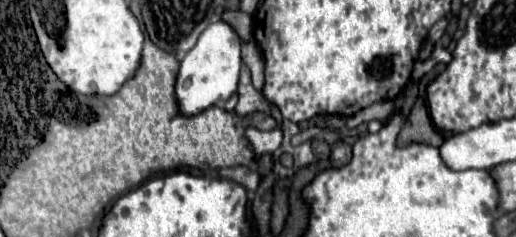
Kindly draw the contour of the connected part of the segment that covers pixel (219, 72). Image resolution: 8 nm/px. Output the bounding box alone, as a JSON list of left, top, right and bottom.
[174,22,242,116]

